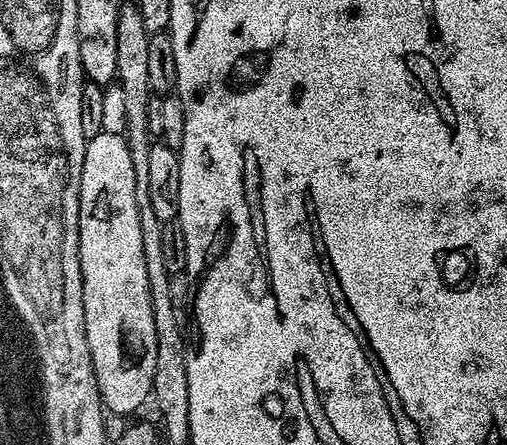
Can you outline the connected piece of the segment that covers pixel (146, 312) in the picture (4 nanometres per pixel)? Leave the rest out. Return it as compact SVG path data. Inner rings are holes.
M104 129L97 137L87 140L79 194L79 260L83 278L85 337L89 341L89 353L104 408L110 414L124 417L131 417L143 402L151 399L153 365L157 365L149 273L145 273L145 249L141 241L134 181L133 160L122 134L114 135L111 129Z

